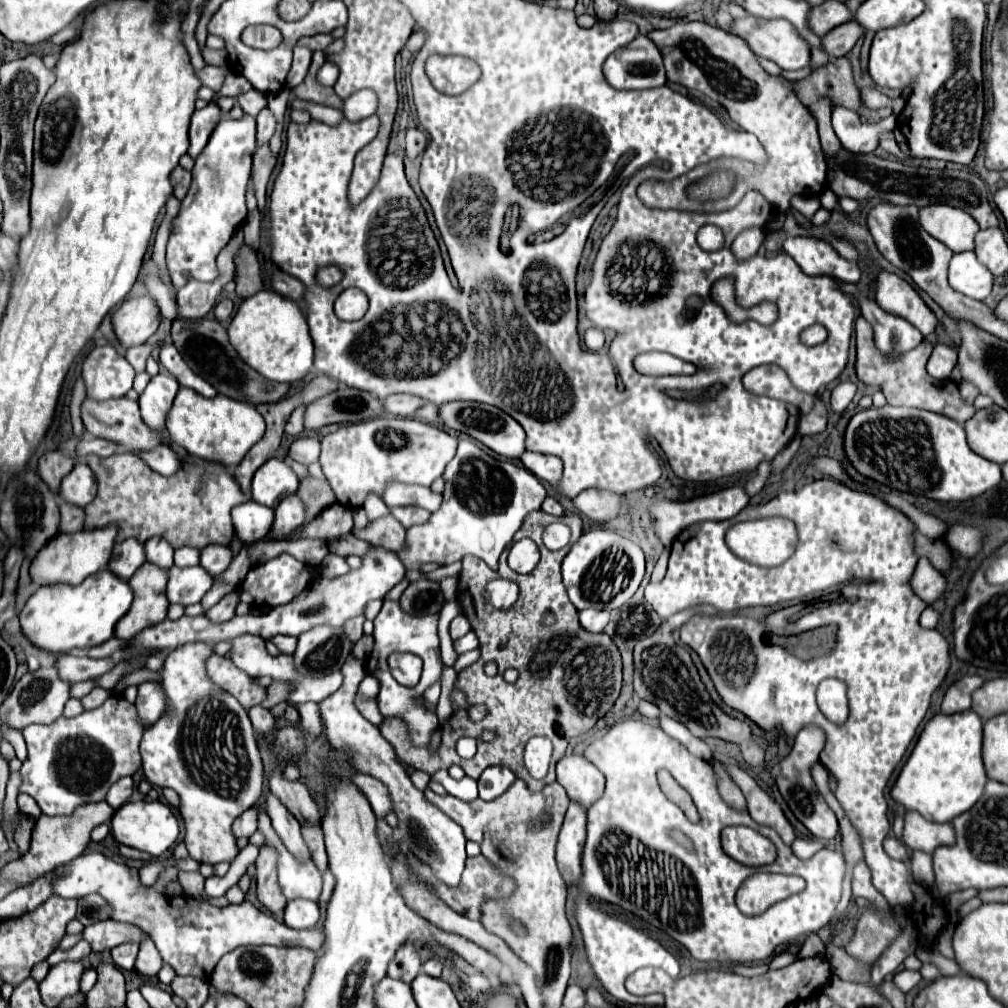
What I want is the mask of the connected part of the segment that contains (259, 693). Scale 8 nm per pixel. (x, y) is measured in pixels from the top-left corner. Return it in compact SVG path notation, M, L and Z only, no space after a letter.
M213 655L207 661L207 671L209 671L209 677L221 689L225 689L233 697L237 697L243 707L261 705L263 703L263 697L267 697L267 689L261 687L257 683L257 679L249 677L239 667L235 667L235 663L229 657Z

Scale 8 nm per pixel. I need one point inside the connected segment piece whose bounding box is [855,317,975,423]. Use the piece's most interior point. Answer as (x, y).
(903, 380)

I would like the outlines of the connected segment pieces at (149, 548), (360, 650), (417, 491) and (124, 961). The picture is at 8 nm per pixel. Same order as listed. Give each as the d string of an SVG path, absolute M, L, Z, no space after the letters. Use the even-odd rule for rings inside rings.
M153 537L145 543L145 557L147 563L159 565L159 569L169 569L173 565L173 547L165 539Z
M363 635L363 637L353 645L353 657L363 659L363 657L367 657L367 655L371 653L371 649L373 649L373 637L371 637L371 635Z
M389 481L383 489L383 501L389 509L401 507L401 505L417 505L417 507L423 507L433 513L439 509L441 495L433 493L429 487Z
M137 943L117 945L115 949L111 949L113 963L115 963L119 969L133 969L135 959L137 959L137 951L139 951L139 945L137 945Z

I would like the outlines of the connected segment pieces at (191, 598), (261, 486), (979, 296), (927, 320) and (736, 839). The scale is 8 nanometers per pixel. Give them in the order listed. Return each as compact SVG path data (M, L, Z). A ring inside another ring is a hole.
M171 567L167 581L169 603L179 603L183 607L199 603L201 597L211 589L213 577L203 567Z
M269 459L253 477L253 501L267 507L277 507L287 495L293 495L299 487L299 479L293 469L281 459Z
M973 251L955 253L949 263L949 285L977 301L983 301L993 287L993 275L981 265Z
M881 271L877 275L875 285L875 301L889 313L899 315L913 323L923 337L931 335L937 327L935 313L925 305L925 301L919 297L919 293L899 275Z
M727 827L721 833L721 845L723 851L747 865L747 867L761 867L761 865L769 865L775 859L775 845L759 835L755 829L749 827Z

